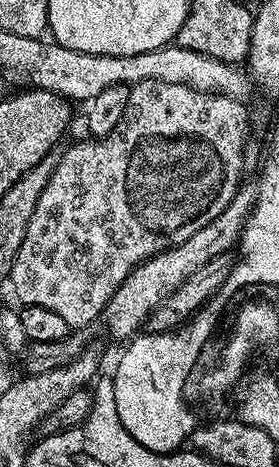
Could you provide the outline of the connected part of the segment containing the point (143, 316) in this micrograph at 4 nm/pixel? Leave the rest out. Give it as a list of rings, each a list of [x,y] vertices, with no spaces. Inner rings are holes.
[[[247,184],[240,186],[229,207],[225,207],[225,211],[221,211],[221,215],[217,215],[213,223],[201,227],[201,231],[185,239],[185,243],[176,245],[173,249],[166,249],[164,253],[158,253],[156,257],[151,257],[147,261],[142,261],[123,280],[121,287],[117,287],[110,303],[104,307],[101,314],[101,325],[107,328],[107,333],[113,340],[123,341],[122,343],[130,342],[146,326],[150,313],[169,295],[173,295],[173,291],[177,291],[177,287],[181,287],[181,283],[185,283],[185,279],[189,279],[189,275],[193,275],[197,267],[209,263],[209,259],[214,257],[222,258],[223,253],[229,252],[230,249],[232,252],[238,246],[239,236],[243,234],[247,217],[254,211],[259,198],[258,184]]]

